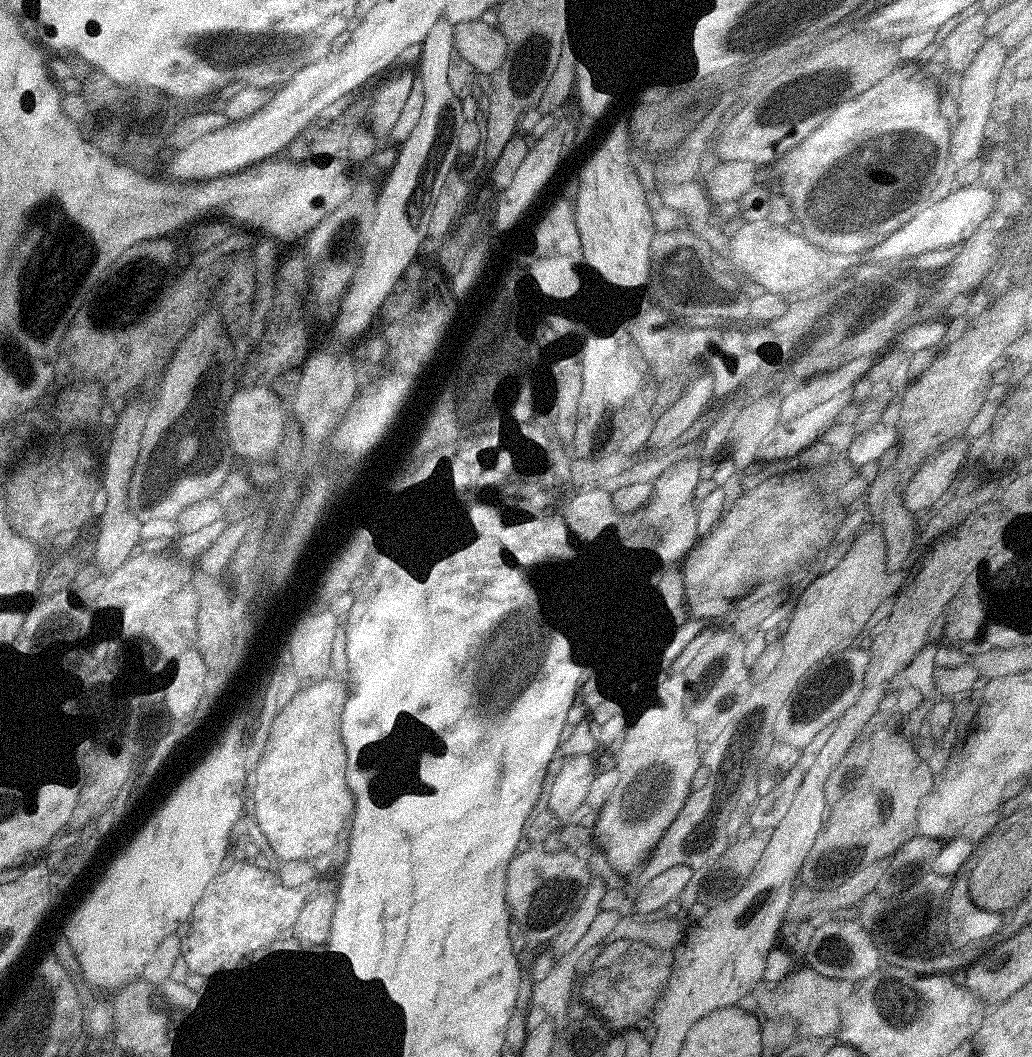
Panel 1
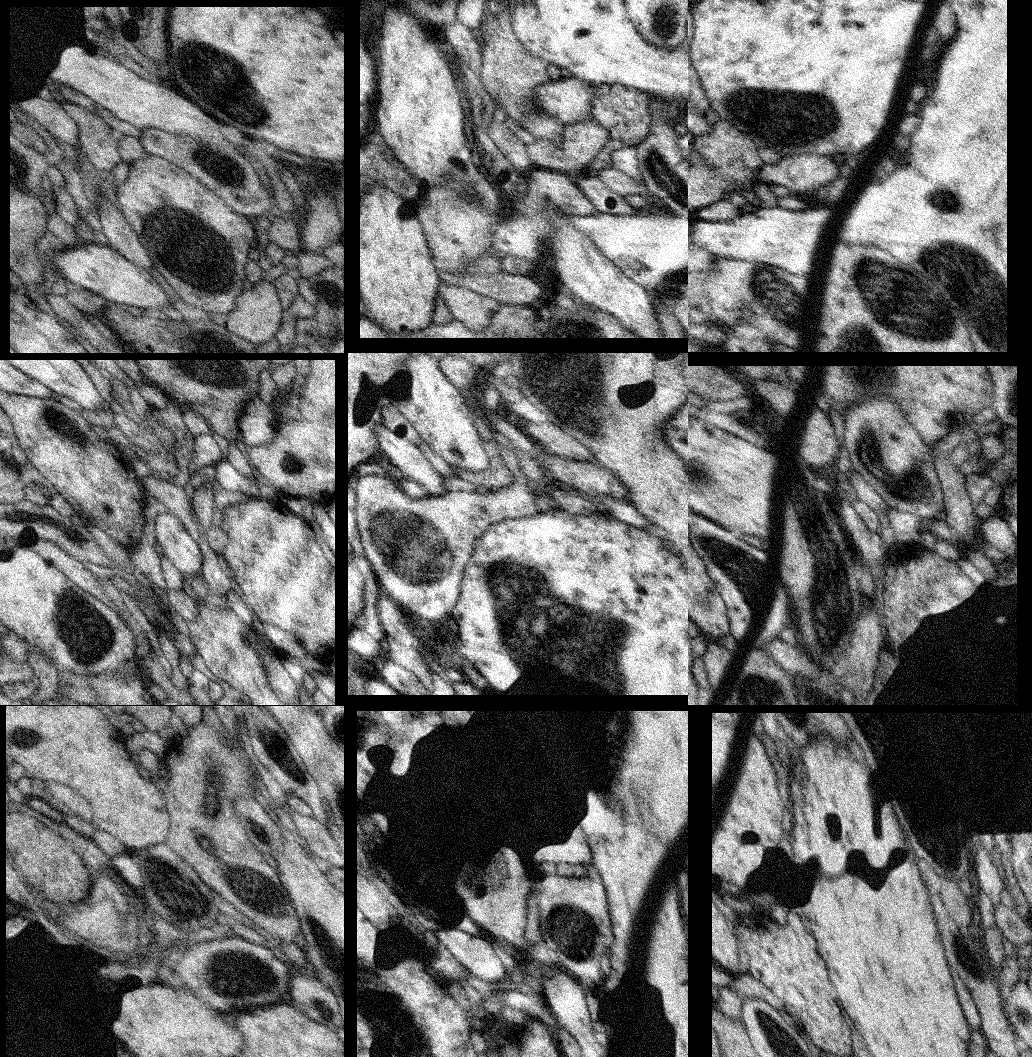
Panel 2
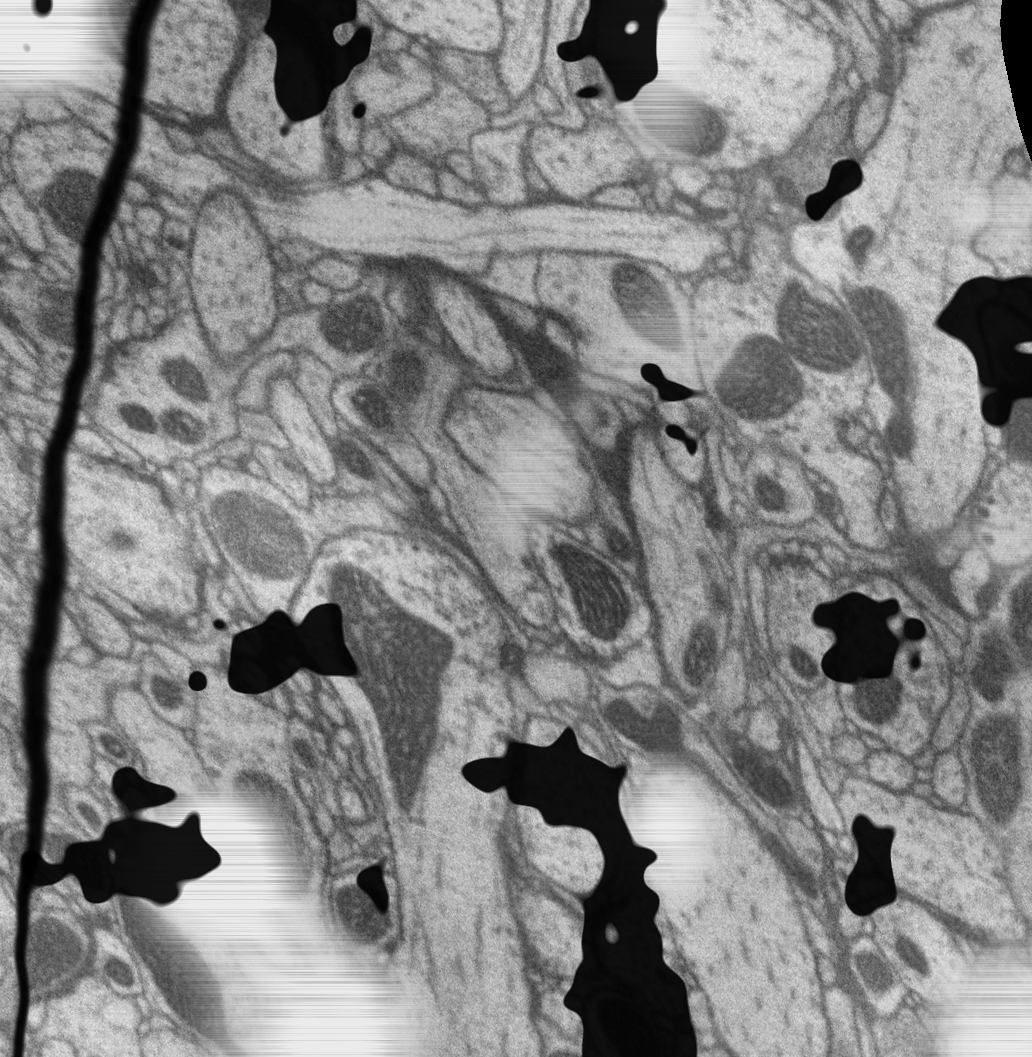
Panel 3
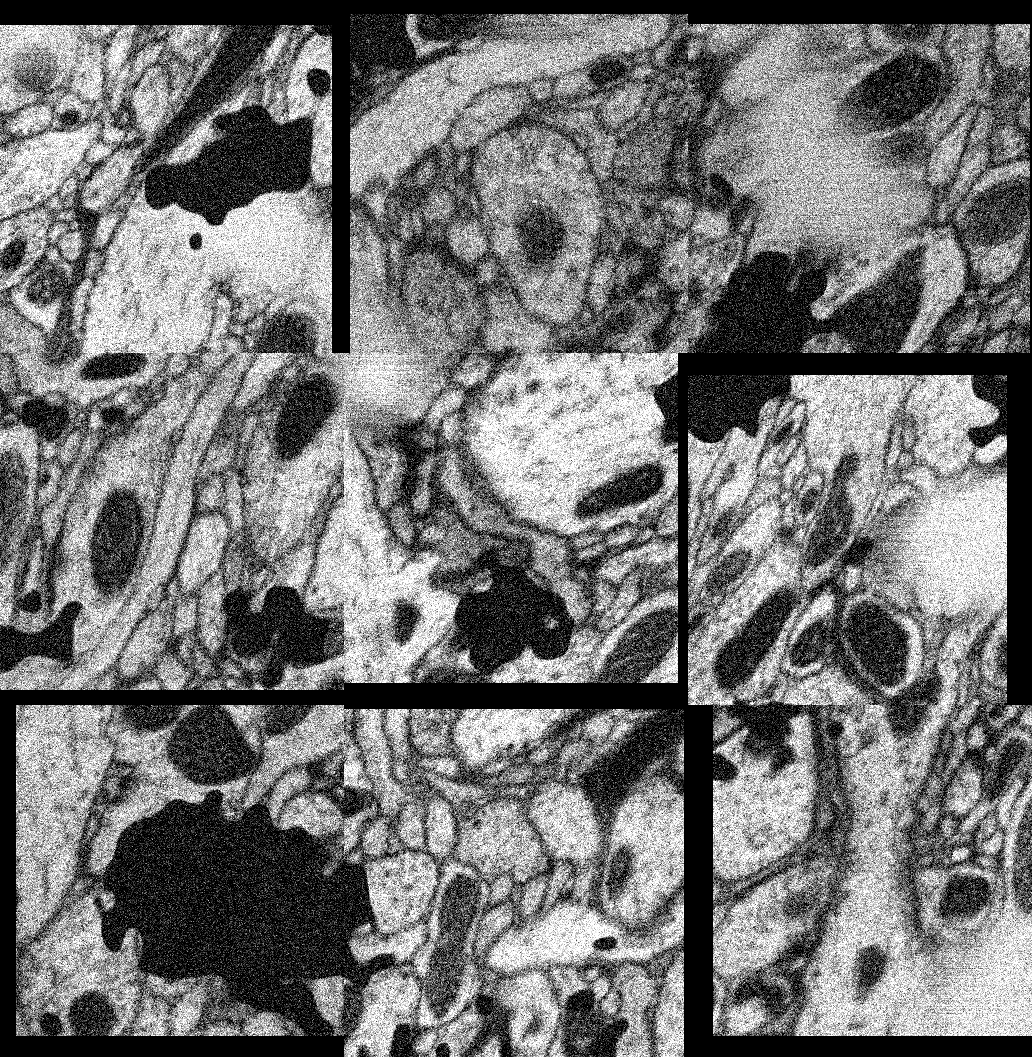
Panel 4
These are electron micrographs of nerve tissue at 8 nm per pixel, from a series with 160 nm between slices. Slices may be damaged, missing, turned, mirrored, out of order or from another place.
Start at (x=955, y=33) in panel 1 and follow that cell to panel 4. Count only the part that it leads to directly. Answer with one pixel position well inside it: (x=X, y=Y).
(x=600, y=139)

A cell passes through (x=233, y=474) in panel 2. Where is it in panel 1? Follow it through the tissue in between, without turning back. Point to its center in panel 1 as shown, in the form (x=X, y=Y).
(x=870, y=446)

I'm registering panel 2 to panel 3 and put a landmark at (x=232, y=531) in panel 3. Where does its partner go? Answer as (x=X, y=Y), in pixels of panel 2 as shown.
(x=388, y=547)

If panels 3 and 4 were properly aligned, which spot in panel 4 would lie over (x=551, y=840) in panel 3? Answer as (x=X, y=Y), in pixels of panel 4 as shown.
(x=770, y=823)

